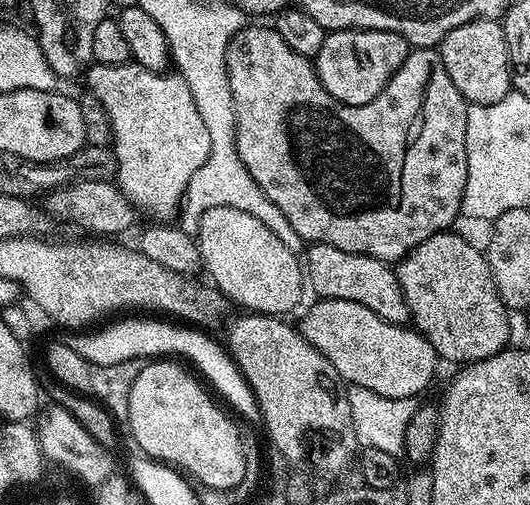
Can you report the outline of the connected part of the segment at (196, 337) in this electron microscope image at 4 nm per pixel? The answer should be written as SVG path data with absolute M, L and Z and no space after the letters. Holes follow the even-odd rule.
M124 316L104 325L89 329L87 332L77 333L71 339L71 346L79 356L84 356L92 364L100 365L119 364L126 360L134 360L135 357L144 357L149 360L156 360L161 356L175 356L180 360L189 358L193 362L191 365L198 371L199 377L223 399L227 409L233 415L241 414L248 422L257 421L260 418L258 400L250 384L236 367L236 361L232 359L227 349L221 343L219 346L208 335L211 333L200 328L189 328L187 325L177 324L172 320L161 320L156 316ZM159 320L164 322L159 322ZM108 324L109 326L104 326ZM100 328L101 330L96 330Z

